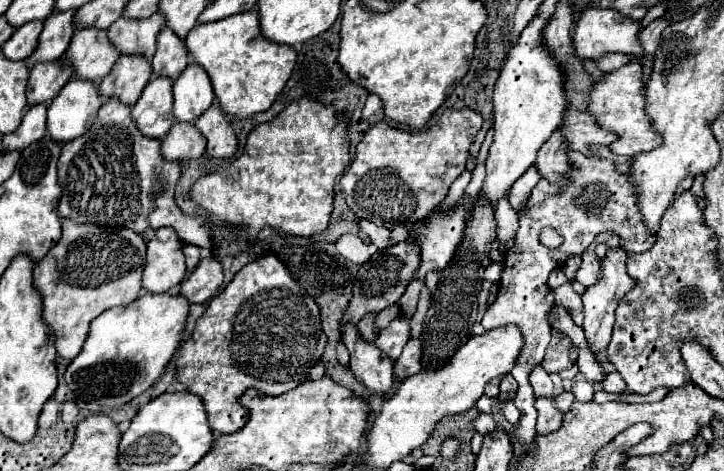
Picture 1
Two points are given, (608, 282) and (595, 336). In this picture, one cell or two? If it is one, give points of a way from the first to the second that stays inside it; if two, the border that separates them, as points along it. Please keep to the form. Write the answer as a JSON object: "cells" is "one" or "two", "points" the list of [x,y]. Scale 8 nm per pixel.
{"cells":"one","points":[[591,336]]}

